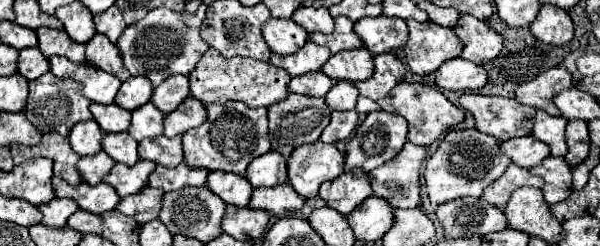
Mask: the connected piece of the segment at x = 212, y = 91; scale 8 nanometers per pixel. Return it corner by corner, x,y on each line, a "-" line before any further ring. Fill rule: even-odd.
209,49
189,75
191,95
197,97
203,105
209,103
225,103
225,101
245,101
249,107
267,107
283,101
289,95
289,73
271,63
247,59
247,57
221,57
215,49

